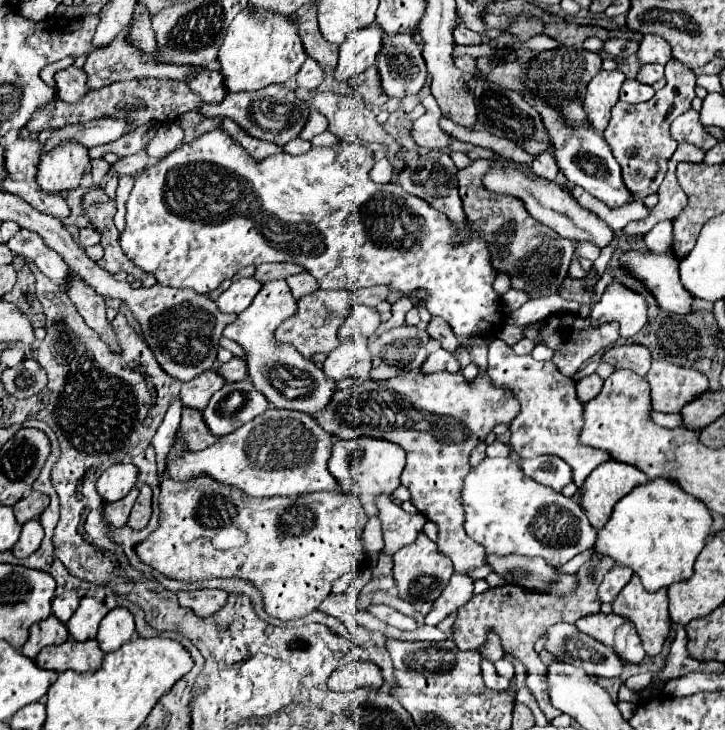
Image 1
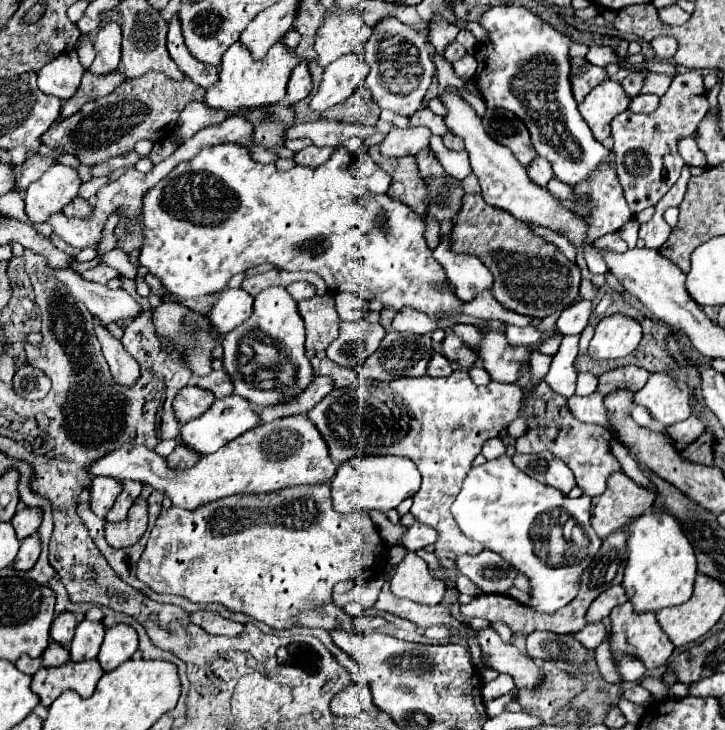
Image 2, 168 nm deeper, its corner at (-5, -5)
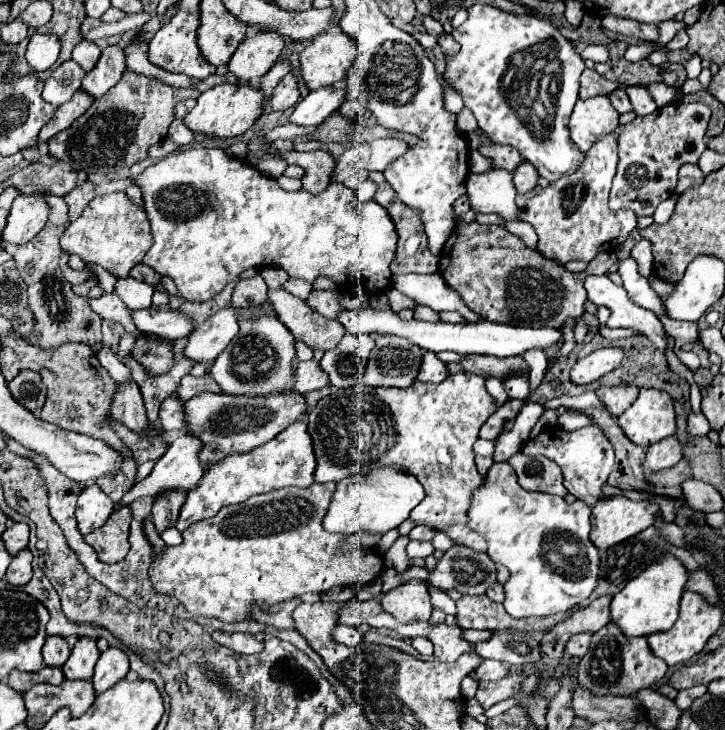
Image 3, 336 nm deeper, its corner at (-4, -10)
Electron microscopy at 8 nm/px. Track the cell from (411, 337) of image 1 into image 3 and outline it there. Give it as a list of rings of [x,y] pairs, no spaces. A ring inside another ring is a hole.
[[[381,336],[371,350],[363,382],[367,386],[407,388],[415,382],[423,360],[423,350],[399,336]]]

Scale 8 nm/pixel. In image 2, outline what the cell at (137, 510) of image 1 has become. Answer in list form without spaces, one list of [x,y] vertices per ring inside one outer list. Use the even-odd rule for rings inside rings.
[[[138,497],[124,521],[104,525],[104,537],[110,547],[122,549],[134,545],[144,535],[146,527],[148,527],[148,505],[142,497]]]

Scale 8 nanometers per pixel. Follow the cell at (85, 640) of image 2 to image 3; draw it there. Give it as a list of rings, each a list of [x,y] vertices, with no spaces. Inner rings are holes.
[[[79,638],[71,650],[69,660],[63,664],[63,674],[69,680],[89,680],[99,658],[97,642],[93,638]]]

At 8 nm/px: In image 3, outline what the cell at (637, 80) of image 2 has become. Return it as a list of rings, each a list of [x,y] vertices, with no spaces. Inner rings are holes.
[[[623,88],[613,90],[613,92],[609,94],[609,98],[611,98],[613,108],[615,108],[619,114],[623,114],[623,112],[631,112],[631,110],[633,110],[633,108],[631,108],[631,102],[629,102],[629,96],[627,96],[627,92],[625,92]]]

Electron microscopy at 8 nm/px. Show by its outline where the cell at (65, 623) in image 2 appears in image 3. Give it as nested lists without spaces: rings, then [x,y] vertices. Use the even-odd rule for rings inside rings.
[[[47,636],[43,646],[43,662],[47,666],[63,666],[69,658],[69,644],[63,636]]]

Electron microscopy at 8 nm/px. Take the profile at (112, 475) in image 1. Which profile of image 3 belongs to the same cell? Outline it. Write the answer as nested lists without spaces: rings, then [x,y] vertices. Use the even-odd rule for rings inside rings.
[[[91,484],[85,490],[81,490],[75,512],[81,534],[89,534],[91,530],[103,526],[111,516],[111,512],[113,512],[113,502],[97,484]]]

